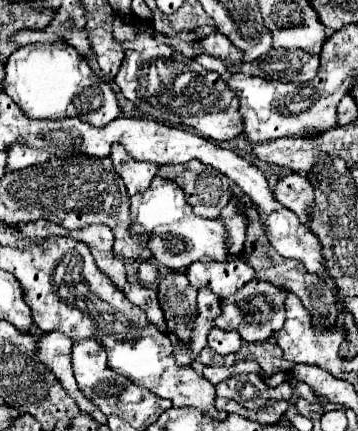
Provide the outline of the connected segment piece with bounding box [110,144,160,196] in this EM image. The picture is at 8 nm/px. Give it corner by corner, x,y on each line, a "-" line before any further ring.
120,144
112,146
110,160
112,160
116,172
122,176
130,196
134,196
136,192
146,190
150,186
152,178
156,176
156,168
160,168
158,164
132,160
132,156
128,156
128,152
124,152
124,148
120,148

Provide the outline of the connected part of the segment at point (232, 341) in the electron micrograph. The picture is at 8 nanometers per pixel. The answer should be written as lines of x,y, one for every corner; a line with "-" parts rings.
212,328
208,334
208,346
218,354
232,354
242,348
242,338
236,332

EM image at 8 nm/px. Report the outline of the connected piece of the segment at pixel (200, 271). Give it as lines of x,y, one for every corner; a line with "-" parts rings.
232,258
226,262
210,260
208,264
206,262
192,264
186,270
186,276
196,288
208,286
214,294
226,298
254,278
254,268
250,268
250,264
244,264
244,260
240,258

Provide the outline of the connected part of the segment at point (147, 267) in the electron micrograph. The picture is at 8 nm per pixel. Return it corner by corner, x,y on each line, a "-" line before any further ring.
142,262
140,268
138,268
138,276
144,284
152,286
156,280
158,280
158,270
156,270
156,264
154,262

